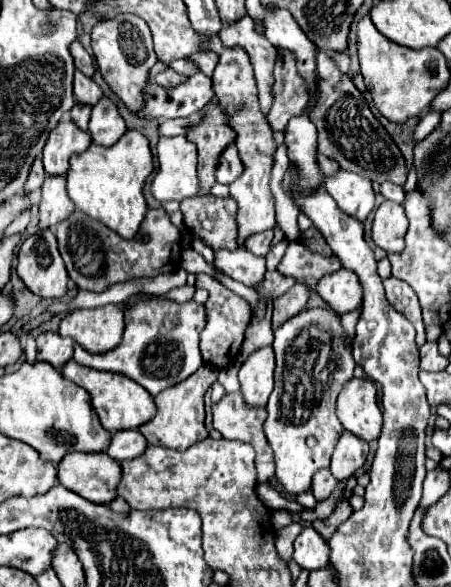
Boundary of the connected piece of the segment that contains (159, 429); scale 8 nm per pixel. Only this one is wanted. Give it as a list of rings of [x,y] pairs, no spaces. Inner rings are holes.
[[[201,365],[201,369],[197,369],[197,373],[193,373],[189,379],[157,393],[153,397],[155,405],[157,405],[157,415],[143,423],[139,427],[141,435],[147,439],[149,445],[161,445],[161,447],[169,447],[169,449],[187,449],[189,445],[193,445],[199,439],[205,439],[209,433],[205,429],[205,407],[203,407],[203,395],[205,391],[217,381],[219,371],[211,369],[213,365]]]

